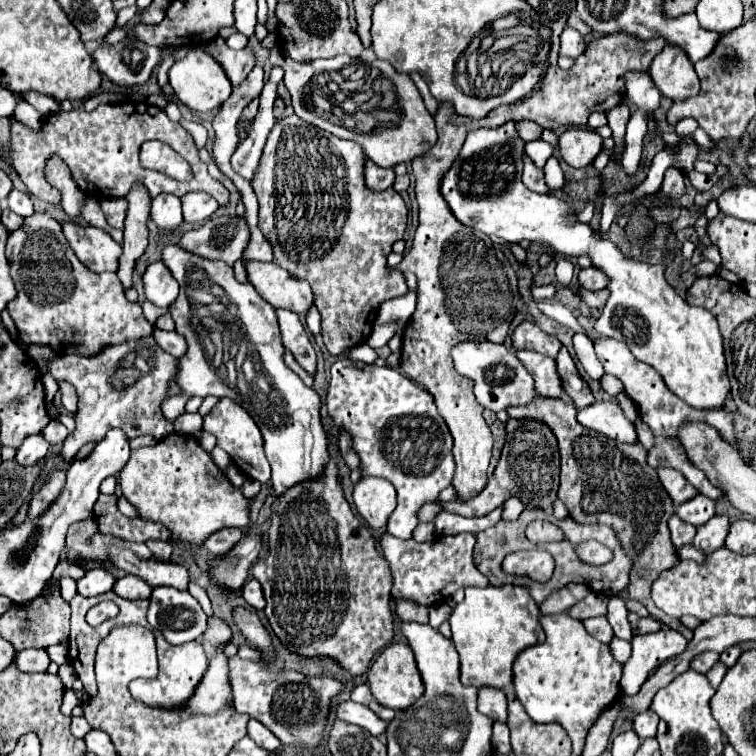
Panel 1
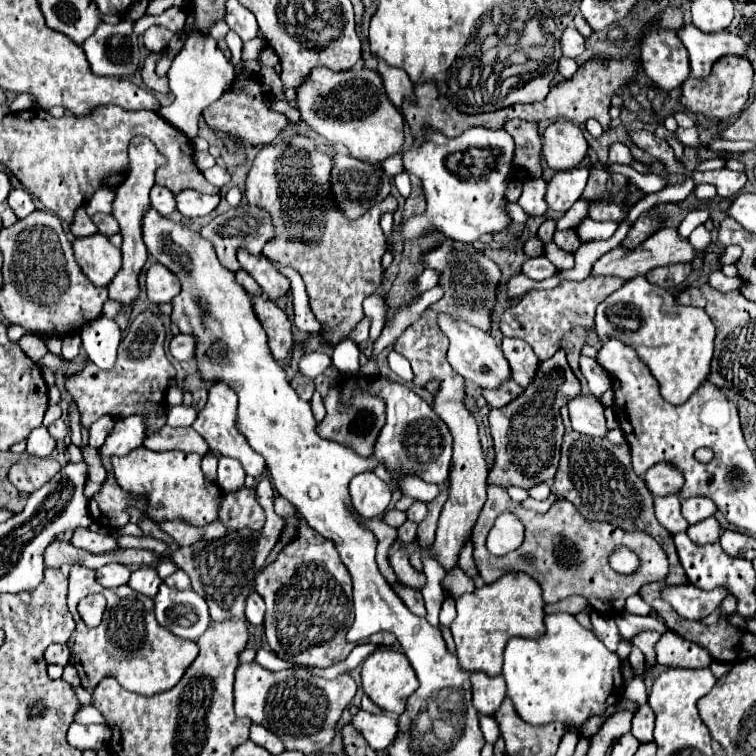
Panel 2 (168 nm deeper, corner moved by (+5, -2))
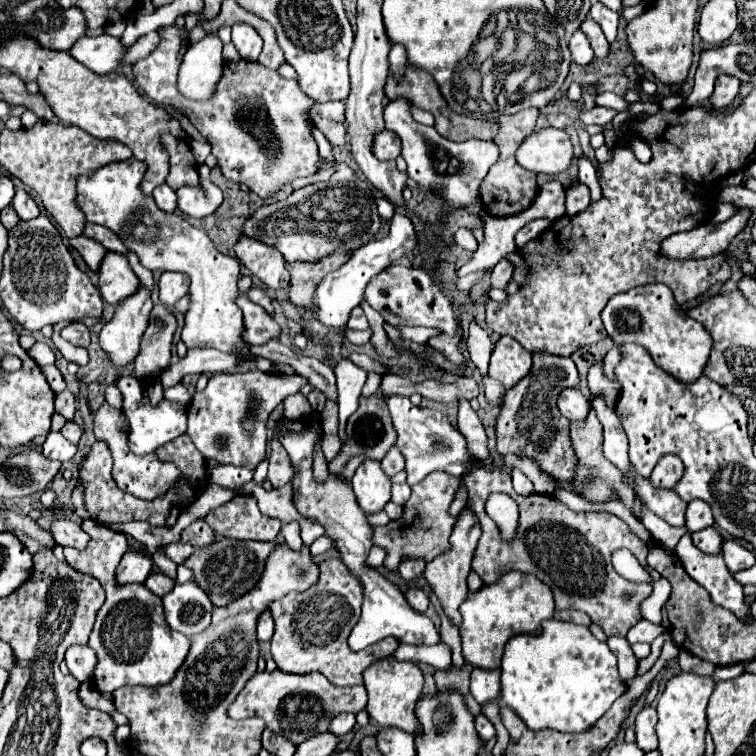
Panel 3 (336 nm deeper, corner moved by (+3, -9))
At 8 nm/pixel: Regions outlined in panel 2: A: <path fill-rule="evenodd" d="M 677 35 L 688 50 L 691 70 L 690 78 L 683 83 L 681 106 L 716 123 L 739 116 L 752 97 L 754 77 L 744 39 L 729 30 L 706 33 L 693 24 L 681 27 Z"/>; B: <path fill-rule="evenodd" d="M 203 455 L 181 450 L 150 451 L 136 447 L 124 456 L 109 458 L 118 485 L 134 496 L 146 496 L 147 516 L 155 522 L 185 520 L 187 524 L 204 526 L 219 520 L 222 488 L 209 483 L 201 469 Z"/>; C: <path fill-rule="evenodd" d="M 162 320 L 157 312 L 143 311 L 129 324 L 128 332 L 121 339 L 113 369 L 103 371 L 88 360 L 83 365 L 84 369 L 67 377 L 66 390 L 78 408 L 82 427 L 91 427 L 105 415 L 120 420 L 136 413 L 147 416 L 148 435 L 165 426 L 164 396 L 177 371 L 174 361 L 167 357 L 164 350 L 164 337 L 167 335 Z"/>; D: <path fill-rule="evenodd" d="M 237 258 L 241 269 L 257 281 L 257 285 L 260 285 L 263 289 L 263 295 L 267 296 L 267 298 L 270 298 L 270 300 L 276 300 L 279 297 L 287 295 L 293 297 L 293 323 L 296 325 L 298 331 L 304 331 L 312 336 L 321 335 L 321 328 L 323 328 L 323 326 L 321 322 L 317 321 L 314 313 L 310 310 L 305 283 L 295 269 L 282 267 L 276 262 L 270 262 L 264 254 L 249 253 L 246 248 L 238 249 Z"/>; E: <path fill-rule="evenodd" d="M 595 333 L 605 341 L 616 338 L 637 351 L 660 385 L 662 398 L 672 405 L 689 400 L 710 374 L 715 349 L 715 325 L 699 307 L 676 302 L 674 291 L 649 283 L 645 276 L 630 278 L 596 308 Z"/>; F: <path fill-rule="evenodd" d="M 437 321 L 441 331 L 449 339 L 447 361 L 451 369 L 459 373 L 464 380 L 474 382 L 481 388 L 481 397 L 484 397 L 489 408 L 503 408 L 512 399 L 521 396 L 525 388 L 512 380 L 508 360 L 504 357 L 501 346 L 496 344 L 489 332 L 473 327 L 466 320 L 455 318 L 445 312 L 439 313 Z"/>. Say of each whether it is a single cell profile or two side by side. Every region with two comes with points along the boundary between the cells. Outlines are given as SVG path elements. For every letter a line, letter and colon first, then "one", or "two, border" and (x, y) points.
A: two, border (746, 58), (738, 55), (722, 56), (703, 79), (690, 77)
B: one
C: one
D: two, border (273, 262), (289, 280), (289, 294)
E: one
F: two, border (510, 377), (495, 388), (481, 388)

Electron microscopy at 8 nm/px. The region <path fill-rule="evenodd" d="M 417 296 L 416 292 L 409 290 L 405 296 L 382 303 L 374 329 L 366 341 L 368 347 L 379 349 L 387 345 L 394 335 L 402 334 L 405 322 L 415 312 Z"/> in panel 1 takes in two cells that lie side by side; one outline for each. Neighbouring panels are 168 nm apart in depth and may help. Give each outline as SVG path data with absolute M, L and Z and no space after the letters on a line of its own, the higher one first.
M409 290L405 296L382 303L378 311L376 324L389 325L407 322L415 312L417 296L416 292Z
M404 322L389 325L374 324L374 329L366 341L367 345L369 345L368 347L371 347L371 349L379 349L379 347L387 345L389 340L393 338L394 335L402 334L404 326Z

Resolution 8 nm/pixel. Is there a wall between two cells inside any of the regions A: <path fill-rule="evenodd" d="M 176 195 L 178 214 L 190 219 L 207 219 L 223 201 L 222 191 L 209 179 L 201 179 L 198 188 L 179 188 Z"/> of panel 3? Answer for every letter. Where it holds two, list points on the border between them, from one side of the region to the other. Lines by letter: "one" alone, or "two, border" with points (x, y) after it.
A: one

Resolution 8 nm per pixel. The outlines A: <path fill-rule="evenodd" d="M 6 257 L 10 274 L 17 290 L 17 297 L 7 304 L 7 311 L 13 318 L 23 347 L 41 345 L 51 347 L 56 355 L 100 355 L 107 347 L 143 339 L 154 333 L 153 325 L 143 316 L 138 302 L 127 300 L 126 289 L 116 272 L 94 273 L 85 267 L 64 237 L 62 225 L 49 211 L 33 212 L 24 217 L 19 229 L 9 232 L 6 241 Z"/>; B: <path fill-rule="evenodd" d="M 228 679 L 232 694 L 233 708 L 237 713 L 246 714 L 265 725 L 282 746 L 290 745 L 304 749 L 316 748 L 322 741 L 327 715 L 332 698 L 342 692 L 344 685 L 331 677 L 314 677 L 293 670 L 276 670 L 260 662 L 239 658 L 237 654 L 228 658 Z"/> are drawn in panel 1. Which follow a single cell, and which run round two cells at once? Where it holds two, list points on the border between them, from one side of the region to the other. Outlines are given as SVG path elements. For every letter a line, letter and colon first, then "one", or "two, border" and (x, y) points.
A: one
B: one

